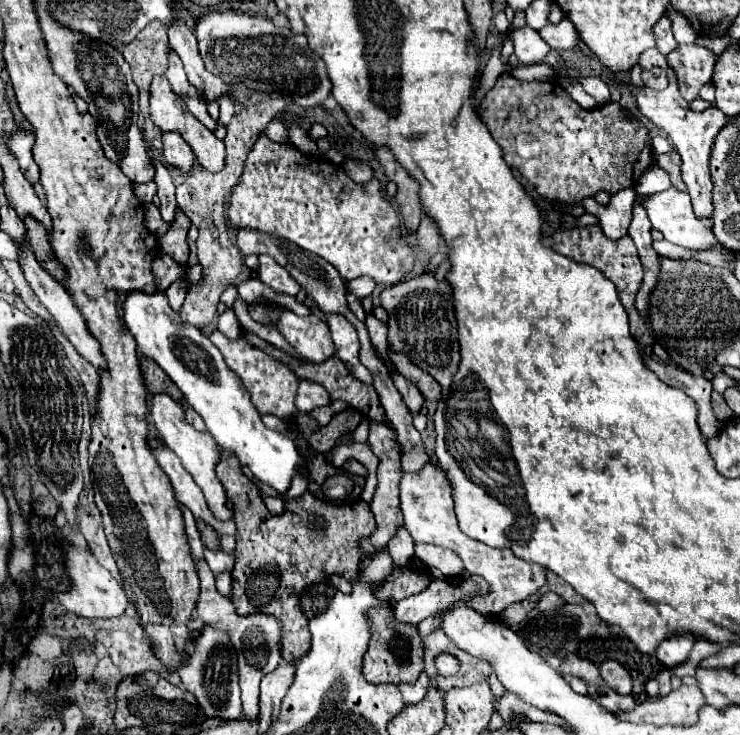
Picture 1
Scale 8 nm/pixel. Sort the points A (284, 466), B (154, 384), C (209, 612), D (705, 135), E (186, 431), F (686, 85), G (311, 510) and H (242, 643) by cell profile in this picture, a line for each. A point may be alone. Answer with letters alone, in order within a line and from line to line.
A
B
C H
D
E
F
G

